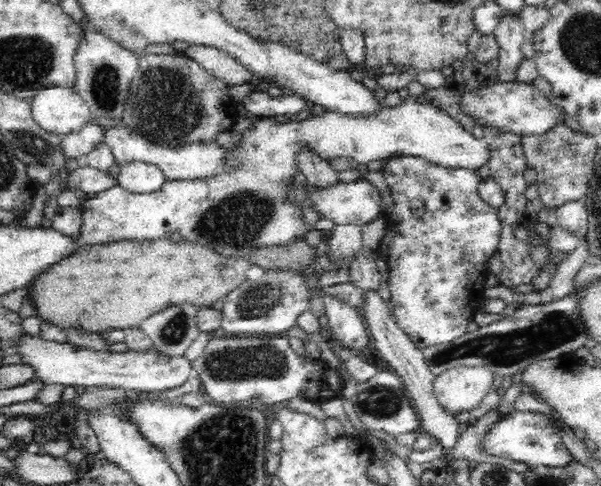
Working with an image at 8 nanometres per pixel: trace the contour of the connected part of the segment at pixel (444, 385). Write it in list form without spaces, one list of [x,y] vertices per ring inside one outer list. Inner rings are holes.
[[[456,366],[448,368],[443,374],[436,376],[432,384],[432,393],[443,412],[453,418],[461,411],[471,412],[482,405],[482,399],[491,391],[493,373],[483,366]]]

